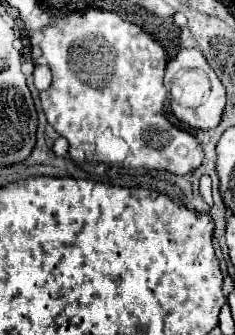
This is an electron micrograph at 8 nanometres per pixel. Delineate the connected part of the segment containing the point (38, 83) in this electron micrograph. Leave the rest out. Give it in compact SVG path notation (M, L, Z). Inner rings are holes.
M36 64L36 68L34 68L34 86L38 90L46 90L50 86L50 82L52 82L52 74L50 74L48 66L46 64Z

